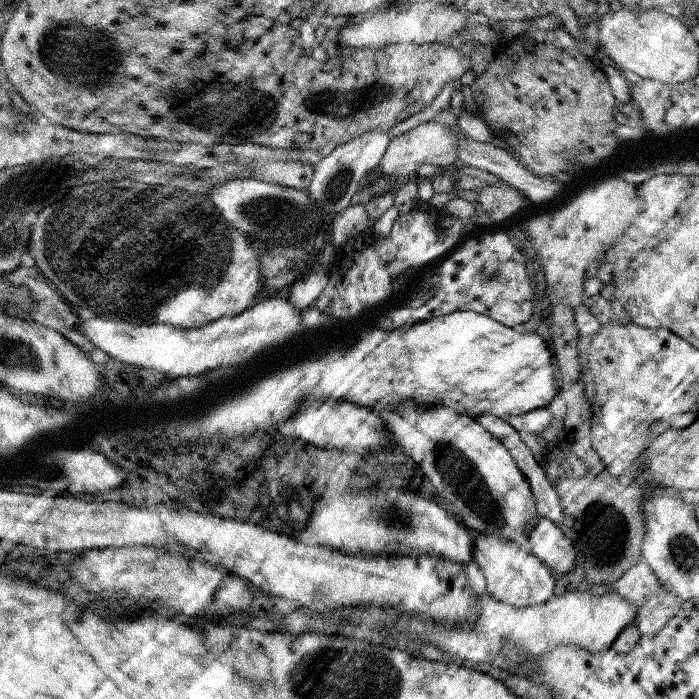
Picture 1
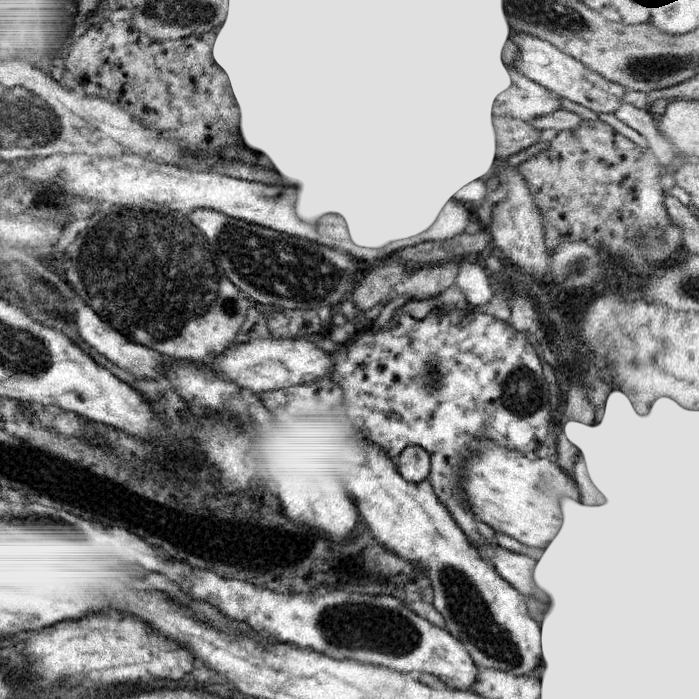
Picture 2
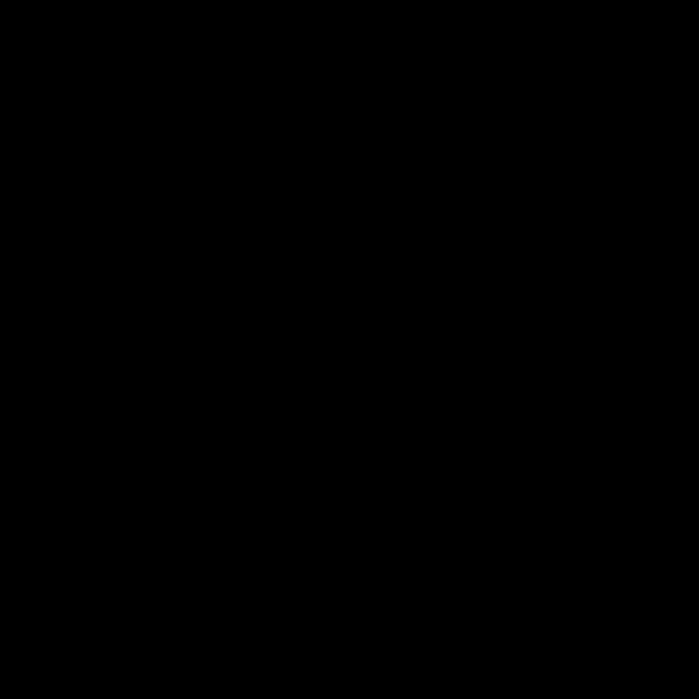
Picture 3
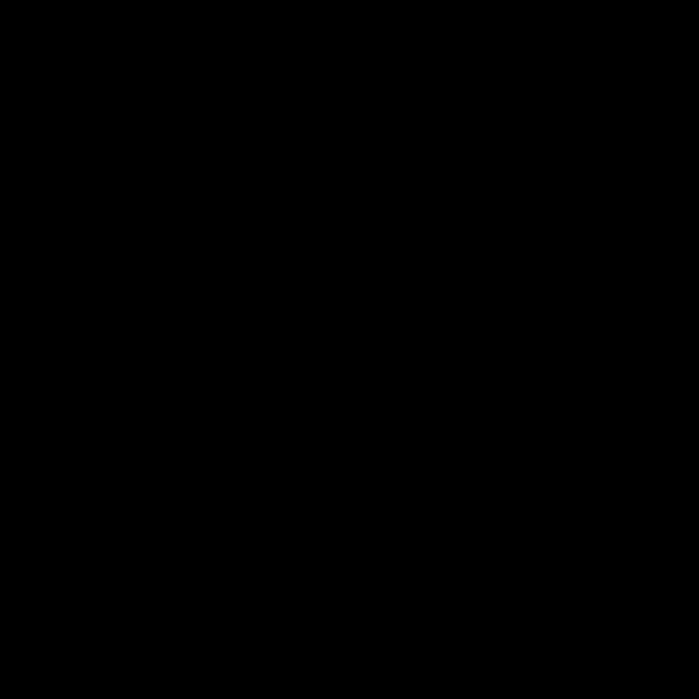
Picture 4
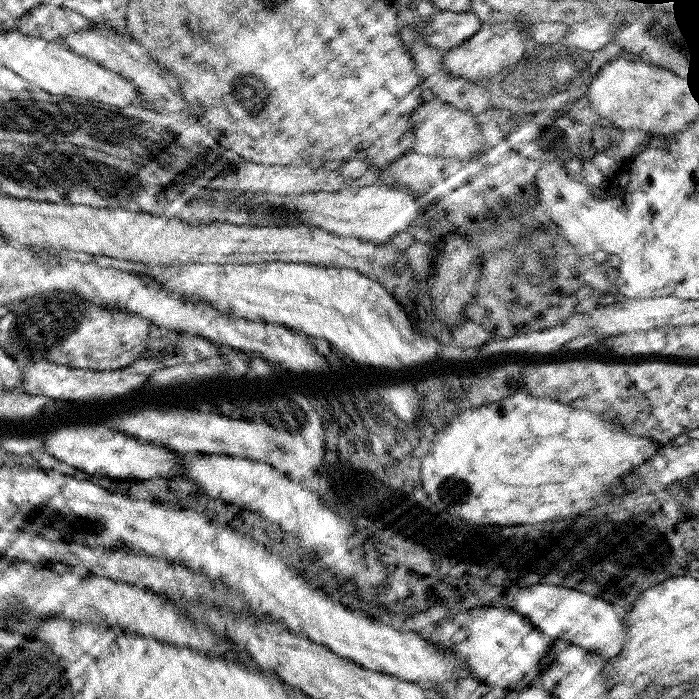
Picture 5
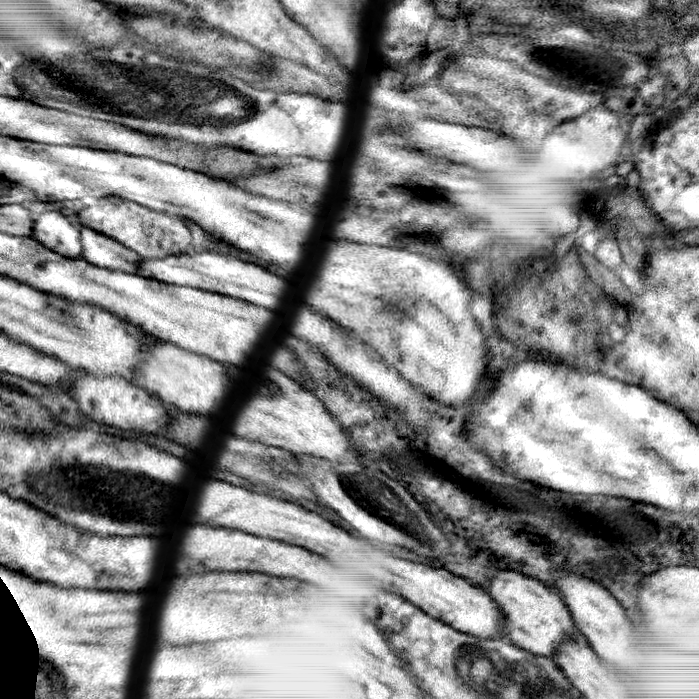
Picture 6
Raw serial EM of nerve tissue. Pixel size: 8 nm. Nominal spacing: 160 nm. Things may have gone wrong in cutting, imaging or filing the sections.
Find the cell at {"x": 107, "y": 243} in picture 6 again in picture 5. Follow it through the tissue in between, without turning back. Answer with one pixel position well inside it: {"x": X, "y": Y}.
{"x": 84, "y": 388}

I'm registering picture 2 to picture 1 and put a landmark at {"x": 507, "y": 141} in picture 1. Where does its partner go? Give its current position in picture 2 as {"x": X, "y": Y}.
{"x": 542, "y": 207}

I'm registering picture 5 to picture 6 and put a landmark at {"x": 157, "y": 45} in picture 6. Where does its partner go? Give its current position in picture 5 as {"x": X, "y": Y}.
{"x": 78, "y": 126}

